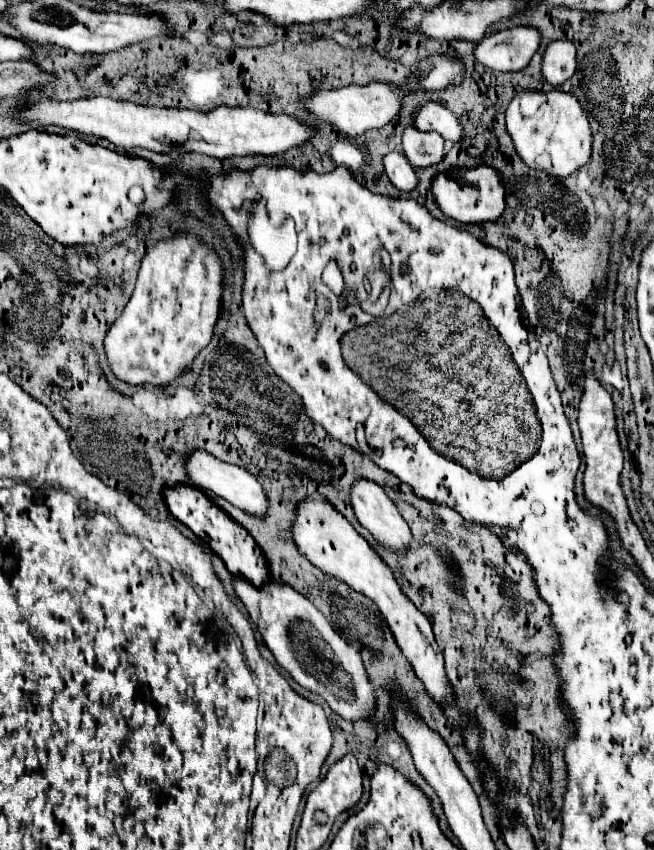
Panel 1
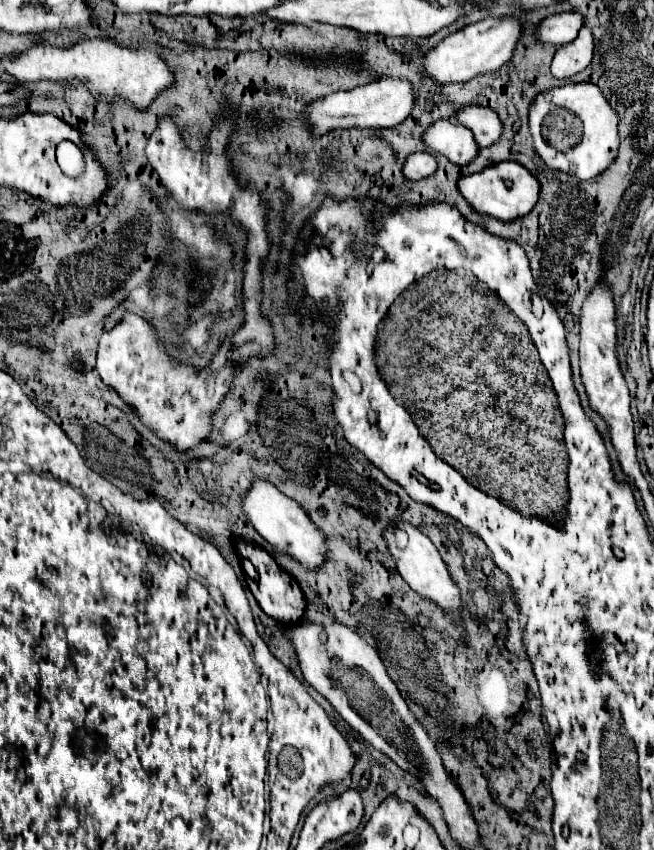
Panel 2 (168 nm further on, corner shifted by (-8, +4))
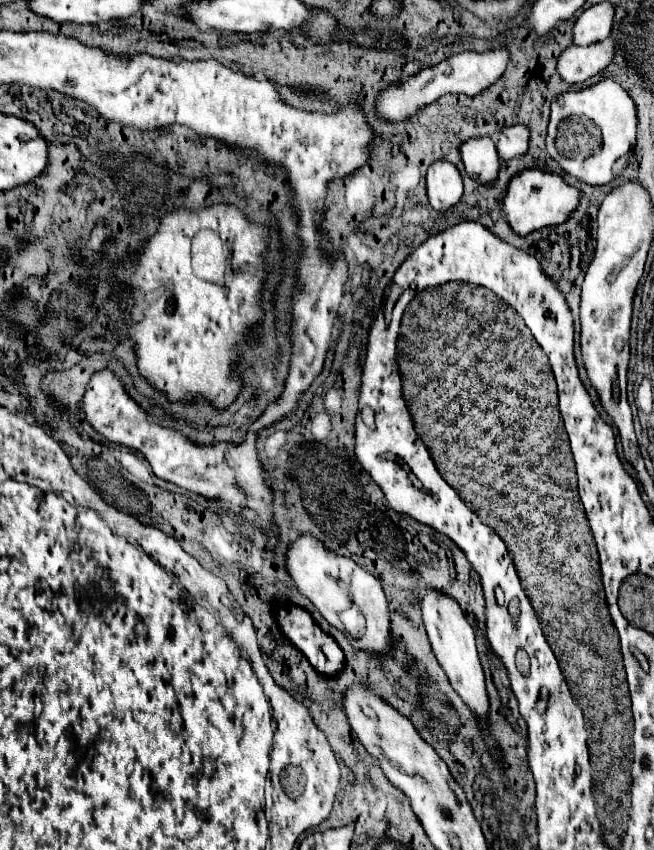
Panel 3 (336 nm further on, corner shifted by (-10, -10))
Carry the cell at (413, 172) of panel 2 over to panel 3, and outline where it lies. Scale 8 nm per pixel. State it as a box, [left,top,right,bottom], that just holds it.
[426,160,464,212]

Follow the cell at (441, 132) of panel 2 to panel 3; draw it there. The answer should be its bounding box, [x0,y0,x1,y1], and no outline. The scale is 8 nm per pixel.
[460,138,500,186]

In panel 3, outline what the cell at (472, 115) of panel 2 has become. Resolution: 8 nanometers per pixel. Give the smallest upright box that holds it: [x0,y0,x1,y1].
[498,124,528,160]

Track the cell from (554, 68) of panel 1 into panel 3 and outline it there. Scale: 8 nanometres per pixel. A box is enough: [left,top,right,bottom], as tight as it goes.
[558,38,616,84]

